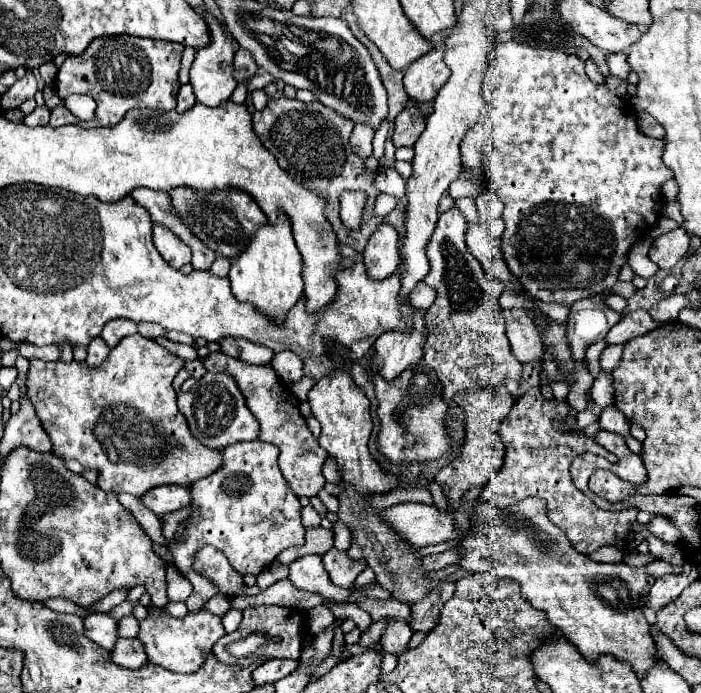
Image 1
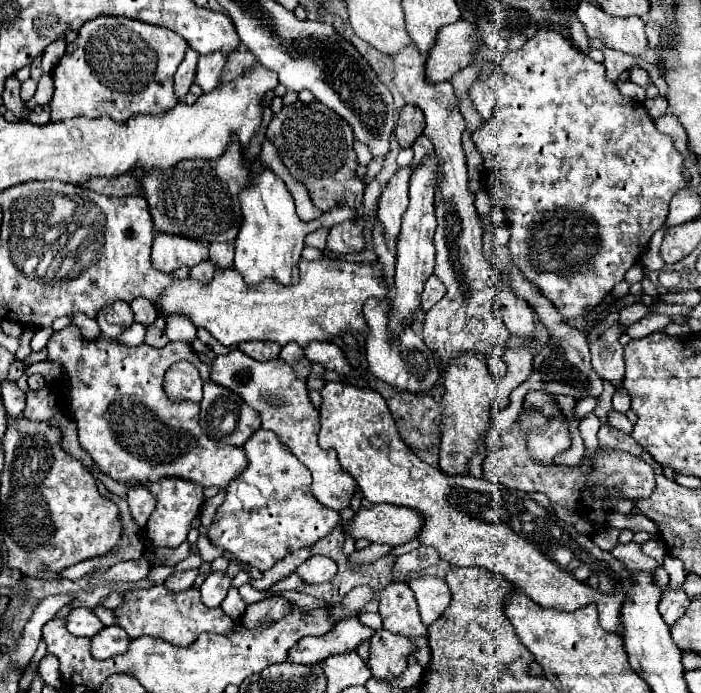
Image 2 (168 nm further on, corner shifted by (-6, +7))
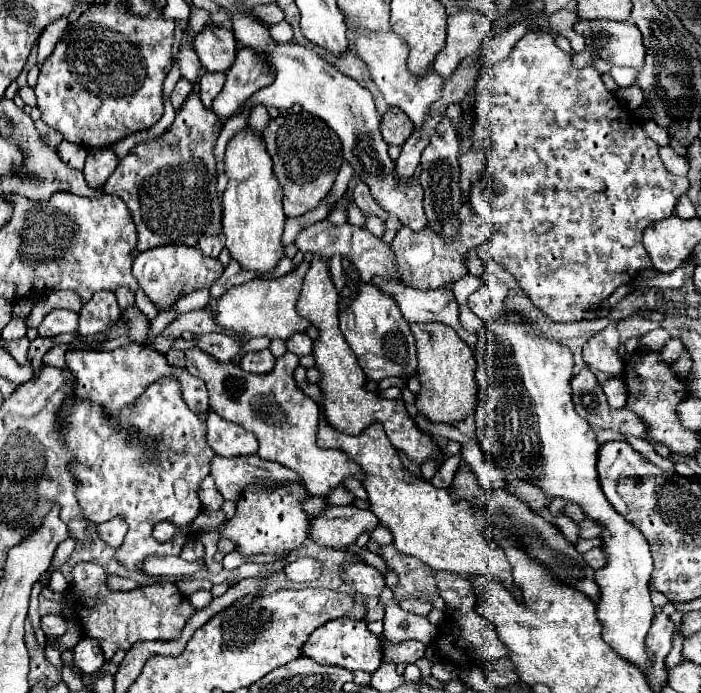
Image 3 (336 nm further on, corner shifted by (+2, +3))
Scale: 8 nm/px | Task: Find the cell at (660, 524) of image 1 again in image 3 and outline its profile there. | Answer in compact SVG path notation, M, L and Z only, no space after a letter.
M587 518L581 520L579 526L581 526L581 530L579 530L579 536L581 536L581 538L597 538L597 536L601 536L601 532L603 532L601 524L591 522L591 520L587 520Z

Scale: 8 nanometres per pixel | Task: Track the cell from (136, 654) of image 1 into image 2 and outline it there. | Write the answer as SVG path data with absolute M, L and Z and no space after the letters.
M105 626L97 636L91 638L91 654L97 660L105 660L105 658L111 658L111 656L125 652L129 642L131 640L129 640L129 636L125 634L123 628Z

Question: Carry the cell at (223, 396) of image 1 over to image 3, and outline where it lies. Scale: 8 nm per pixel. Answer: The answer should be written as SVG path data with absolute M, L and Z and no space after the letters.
M207 412L207 442L219 456L245 456L257 454L257 438L241 428L241 424L225 422L217 412Z

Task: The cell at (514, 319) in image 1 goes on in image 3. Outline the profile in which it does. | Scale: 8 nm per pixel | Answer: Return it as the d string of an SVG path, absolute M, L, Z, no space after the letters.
M489 274L483 286L469 296L469 308L483 322L497 320L507 312L507 294L509 294L507 284Z

